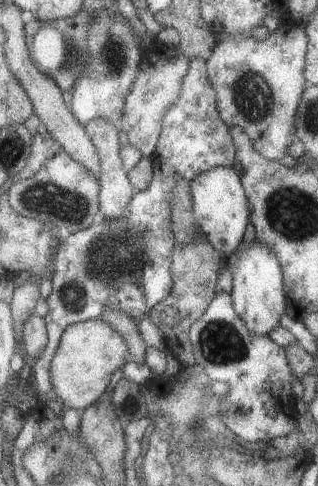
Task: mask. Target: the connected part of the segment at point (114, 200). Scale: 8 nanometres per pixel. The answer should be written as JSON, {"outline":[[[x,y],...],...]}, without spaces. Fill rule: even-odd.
{"outline":[[[94,119],[88,123],[88,134],[92,145],[96,148],[100,161],[100,175],[98,177],[99,216],[104,219],[120,219],[126,217],[126,205],[134,192],[127,178],[127,173],[122,167],[120,158],[120,145],[118,143],[118,125],[108,123],[104,119]]]}

